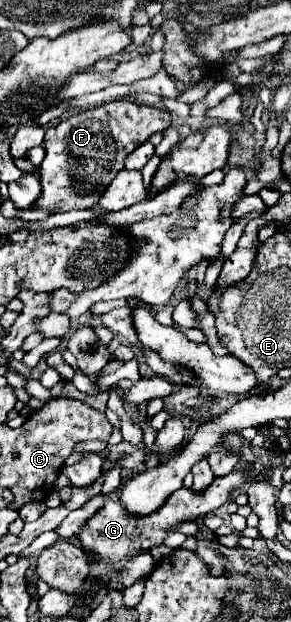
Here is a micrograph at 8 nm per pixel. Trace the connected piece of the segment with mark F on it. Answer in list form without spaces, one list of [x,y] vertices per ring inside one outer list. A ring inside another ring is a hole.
[[[123,99],[105,103],[89,111],[79,111],[69,119],[63,119],[57,125],[49,127],[43,141],[47,155],[39,165],[43,195],[37,201],[37,207],[71,211],[97,205],[101,191],[105,191],[105,187],[113,181],[113,175],[123,169],[123,159],[127,159],[127,155],[133,153],[141,143],[145,143],[153,133],[165,131],[169,125],[169,111],[137,105]]]

